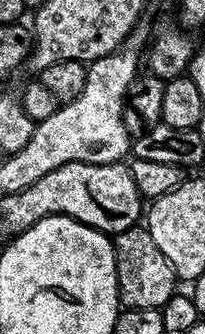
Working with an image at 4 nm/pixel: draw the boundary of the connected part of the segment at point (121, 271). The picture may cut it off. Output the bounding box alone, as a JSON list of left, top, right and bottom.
[112,225,178,310]

